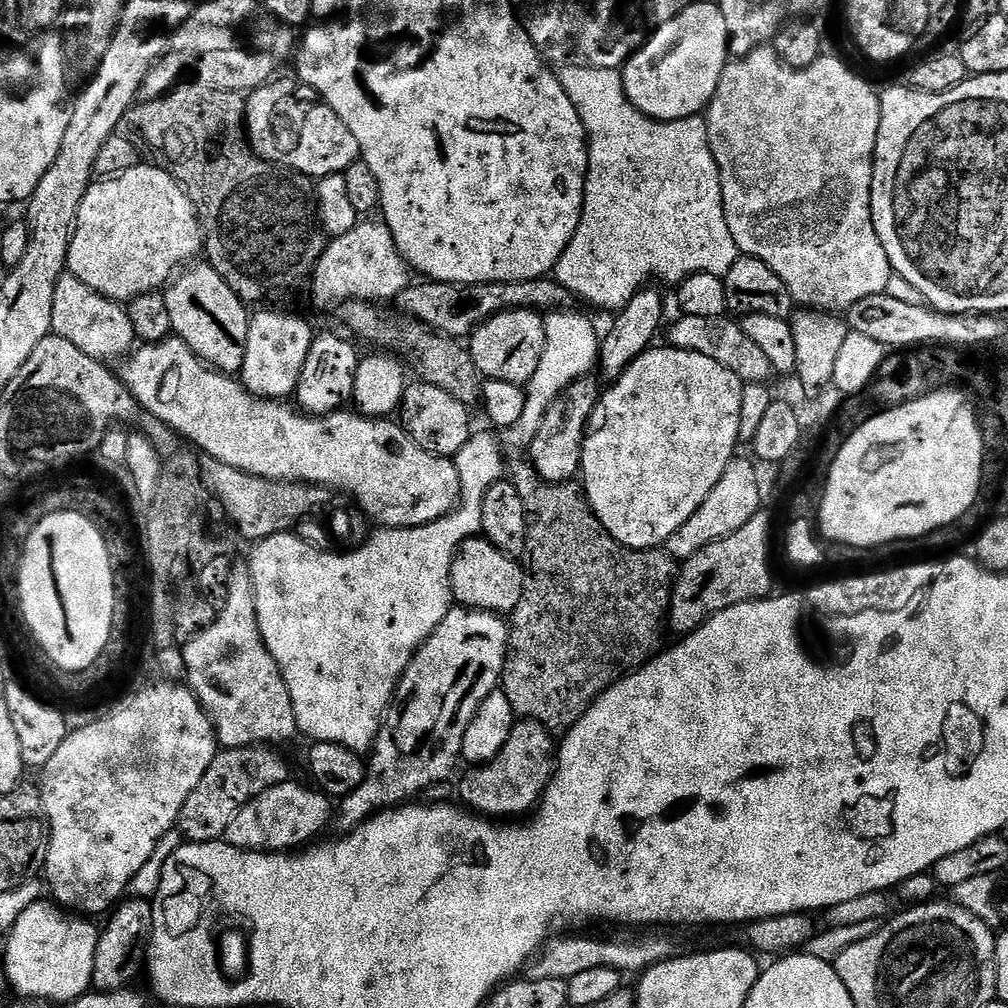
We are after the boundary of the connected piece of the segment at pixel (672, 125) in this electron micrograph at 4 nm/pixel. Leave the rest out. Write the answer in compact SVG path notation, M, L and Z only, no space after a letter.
M561 67L558 75L562 82L562 90L566 90L570 102L574 102L574 110L578 110L584 123L584 129L588 131L588 181L584 191L584 205L582 206L582 218L578 222L578 230L566 246L562 258L556 263L554 279L567 292L571 292L577 301L585 300L586 303L593 304L596 308L605 308L609 314L612 314L625 308L630 302L630 298L634 298L634 294L649 282L678 286L694 274L714 274L721 278L724 277L730 270L730 266L734 266L734 262L742 253L740 247L734 242L734 234L730 234L730 226L726 226L726 210L722 206L722 182L720 181L720 171L714 162L714 154L710 150L707 119L703 115L687 116L681 120L650 119L630 102L624 89L623 75L614 68Z

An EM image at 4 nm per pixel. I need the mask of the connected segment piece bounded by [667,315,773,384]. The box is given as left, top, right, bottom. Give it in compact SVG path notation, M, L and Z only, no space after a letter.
M681 315L680 321L668 332L667 343L678 350L686 350L694 354L706 354L706 358L714 358L726 370L734 370L738 378L749 384L763 384L773 375L770 362L766 362L766 354L745 334L743 327L735 319L727 315L718 318L694 318Z

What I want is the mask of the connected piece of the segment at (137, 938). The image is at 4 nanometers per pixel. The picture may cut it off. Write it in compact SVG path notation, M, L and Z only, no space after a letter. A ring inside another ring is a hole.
M129 895L111 909L104 928L99 929L100 941L94 950L94 974L92 988L98 992L113 992L129 987L136 975L141 975L142 961L146 956L145 941L152 935L152 902ZM112 916L112 917L111 917ZM144 940L144 941L143 941ZM140 943L142 943L140 945Z

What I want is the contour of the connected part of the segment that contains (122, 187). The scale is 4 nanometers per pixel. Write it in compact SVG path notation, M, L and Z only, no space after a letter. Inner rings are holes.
M141 162L137 168L126 170L126 174L97 179L88 187L72 232L67 271L74 278L82 278L90 290L98 290L98 294L111 300L127 302L147 292L161 291L181 266L191 265L203 251L200 219L179 182L155 163Z

